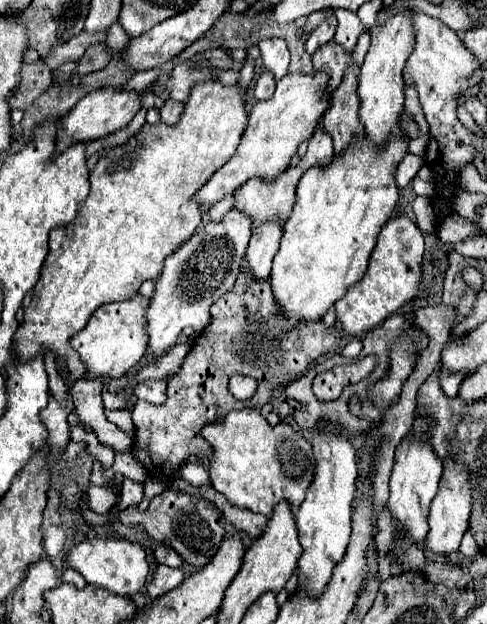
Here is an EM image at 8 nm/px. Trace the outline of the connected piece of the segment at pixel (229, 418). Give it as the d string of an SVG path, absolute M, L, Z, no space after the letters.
M247 408L229 412L223 420L203 426L201 434L213 448L209 458L211 484L217 492L225 494L231 504L259 512L267 518L281 498L289 500L295 512L299 510L315 474L315 458L311 444L295 426L285 422L269 426L259 410Z

